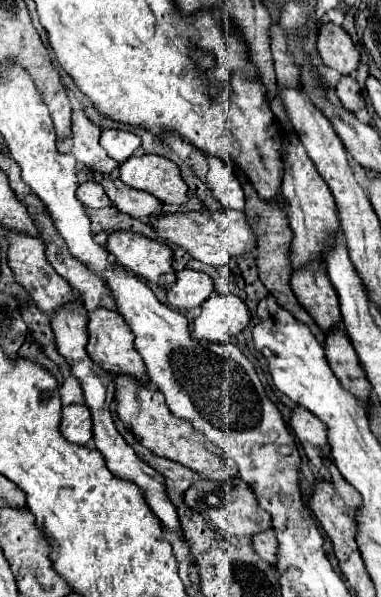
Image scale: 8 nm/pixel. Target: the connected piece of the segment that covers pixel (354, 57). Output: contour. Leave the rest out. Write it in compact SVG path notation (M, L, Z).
M328 22L318 36L318 54L324 66L334 68L342 76L352 74L360 64L360 52L344 28Z

